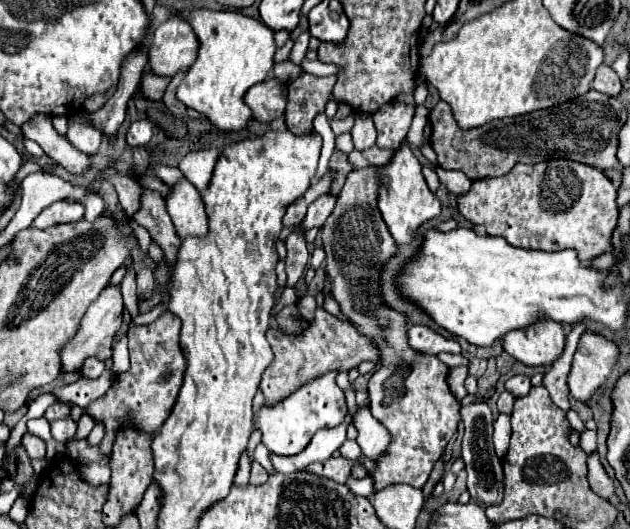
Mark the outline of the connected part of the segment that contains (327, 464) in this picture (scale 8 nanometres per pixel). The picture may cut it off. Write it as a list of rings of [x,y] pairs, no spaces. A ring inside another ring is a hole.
[[[330,457],[326,461],[318,461],[318,463],[312,463],[306,467],[306,471],[310,473],[316,473],[320,477],[328,477],[336,483],[346,483],[352,475],[352,467],[354,465],[362,465],[366,457],[360,457],[356,461],[348,461],[344,457]]]

